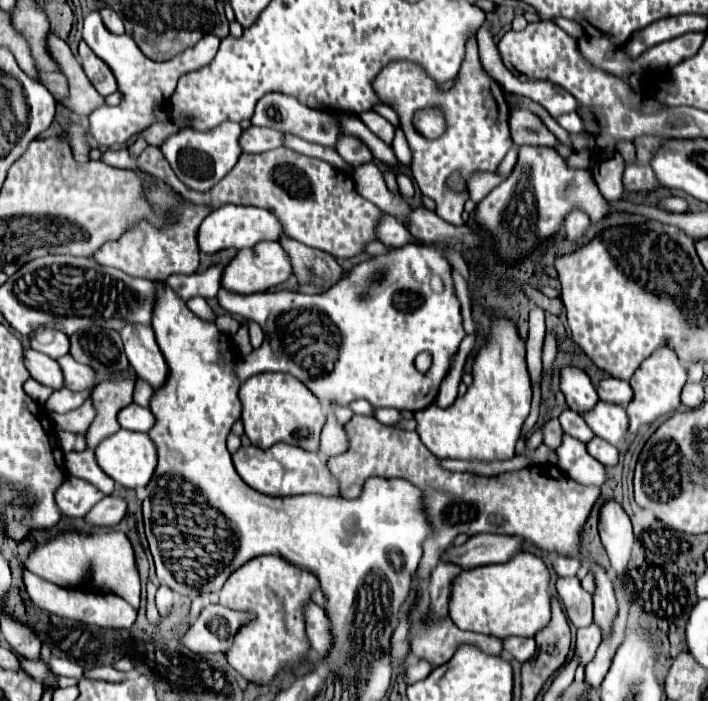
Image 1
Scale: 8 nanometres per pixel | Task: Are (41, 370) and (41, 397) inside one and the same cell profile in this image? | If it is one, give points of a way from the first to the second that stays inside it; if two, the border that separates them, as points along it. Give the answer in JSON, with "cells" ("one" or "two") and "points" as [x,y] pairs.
{"cells":"two","points":[[31,378],[34,378],[37,382],[40,382],[41,384],[43,384],[43,386],[52,388],[54,391]]}

